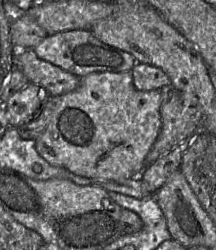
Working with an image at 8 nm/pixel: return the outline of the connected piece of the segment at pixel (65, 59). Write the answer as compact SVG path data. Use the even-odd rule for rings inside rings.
M69 30L47 35L33 48L42 60L82 78L90 73L132 71L137 60L133 55L121 49L103 43L90 30Z

